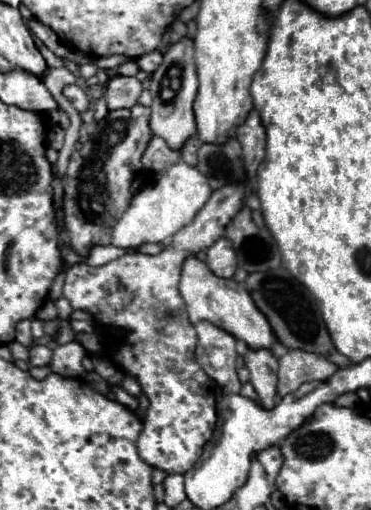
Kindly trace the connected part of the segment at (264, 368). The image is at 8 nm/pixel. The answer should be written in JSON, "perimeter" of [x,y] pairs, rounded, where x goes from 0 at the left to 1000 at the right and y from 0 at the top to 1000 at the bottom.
{"perimeter":[[[677,688],[660,692],[660,712],[677,731],[677,755],[687,759],[698,786],[714,802],[730,802],[747,790],[747,700],[720,688]]]}

